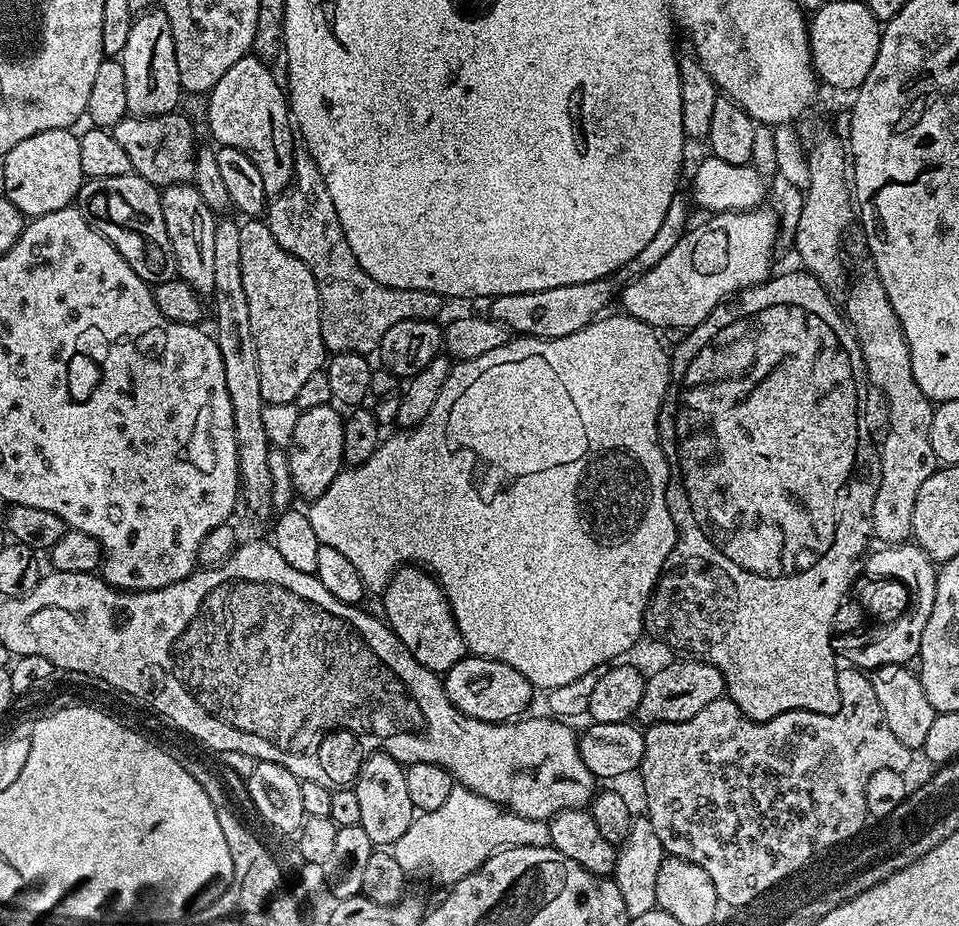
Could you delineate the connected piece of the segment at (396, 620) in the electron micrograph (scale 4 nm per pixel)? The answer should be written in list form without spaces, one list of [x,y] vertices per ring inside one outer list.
[[[401,566],[392,574],[392,581],[384,587],[382,593],[383,617],[396,637],[426,666],[437,674],[449,672],[464,659],[466,649],[464,639],[456,625],[452,607],[440,583],[431,572],[420,566]]]

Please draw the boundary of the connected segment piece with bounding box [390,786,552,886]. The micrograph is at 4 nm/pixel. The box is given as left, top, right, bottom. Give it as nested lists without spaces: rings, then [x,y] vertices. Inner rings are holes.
[[[454,786],[446,803],[438,810],[419,813],[410,822],[406,834],[390,846],[395,861],[402,866],[408,878],[414,878],[423,868],[443,886],[457,884],[466,874],[481,868],[495,852],[518,846],[547,848],[552,843],[549,821],[522,818],[501,804],[474,794],[474,790]]]

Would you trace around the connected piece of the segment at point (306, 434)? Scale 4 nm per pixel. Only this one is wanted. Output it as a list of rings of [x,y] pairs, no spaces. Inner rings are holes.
[[[323,404],[313,408],[303,409],[294,426],[292,442],[287,449],[288,455],[288,476],[292,479],[292,484],[296,487],[296,492],[300,496],[305,496],[305,501],[311,502],[316,497],[321,496],[334,482],[334,478],[342,470],[344,464],[344,451],[342,450],[342,434],[344,433],[344,416],[336,413],[337,409],[332,404]]]

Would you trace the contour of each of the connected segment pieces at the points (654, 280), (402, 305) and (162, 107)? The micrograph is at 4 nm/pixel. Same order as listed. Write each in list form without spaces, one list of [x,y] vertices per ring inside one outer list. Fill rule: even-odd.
[[[761,206],[752,208],[749,212],[716,212],[709,216],[712,217],[705,224],[685,231],[678,246],[674,246],[674,250],[670,250],[670,254],[666,254],[666,258],[662,258],[658,266],[646,270],[643,276],[637,276],[635,280],[629,280],[623,285],[618,296],[618,304],[624,307],[621,309],[627,315],[646,322],[657,330],[663,328],[691,330],[697,328],[721,302],[735,296],[744,288],[753,288],[754,285],[769,279],[773,271],[772,244],[774,238],[776,240],[778,236],[778,217],[772,208]]]
[[[306,154],[297,155],[288,188],[269,199],[266,223],[270,234],[274,234],[274,242],[294,254],[314,274],[320,295],[322,342],[329,353],[375,353],[382,334],[390,326],[407,320],[436,320],[446,304],[445,297],[430,290],[382,286],[358,266],[358,258],[354,258],[354,250],[350,250],[350,242],[342,234],[342,222],[338,222],[338,210],[334,210],[330,190],[326,190],[314,158]]]
[[[163,7],[141,11],[133,19],[130,38],[126,38],[126,46],[118,59],[126,73],[126,102],[131,115],[157,116],[181,107],[182,89],[178,78],[178,58],[174,54],[174,34]]]

